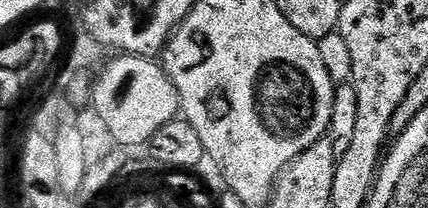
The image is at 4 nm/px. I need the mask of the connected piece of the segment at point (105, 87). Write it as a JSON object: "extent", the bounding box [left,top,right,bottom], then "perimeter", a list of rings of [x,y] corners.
{"extent":[91,53,181,148],"perimeter":[[[118,53],[117,58],[113,58],[105,67],[102,68],[101,74],[96,75],[93,84],[93,93],[91,109],[97,113],[99,121],[105,125],[105,130],[114,138],[116,145],[121,148],[130,148],[129,146],[144,147],[163,128],[163,124],[173,121],[174,118],[181,114],[181,101],[179,92],[175,84],[167,76],[164,65],[153,58],[140,58],[138,54]]]}

